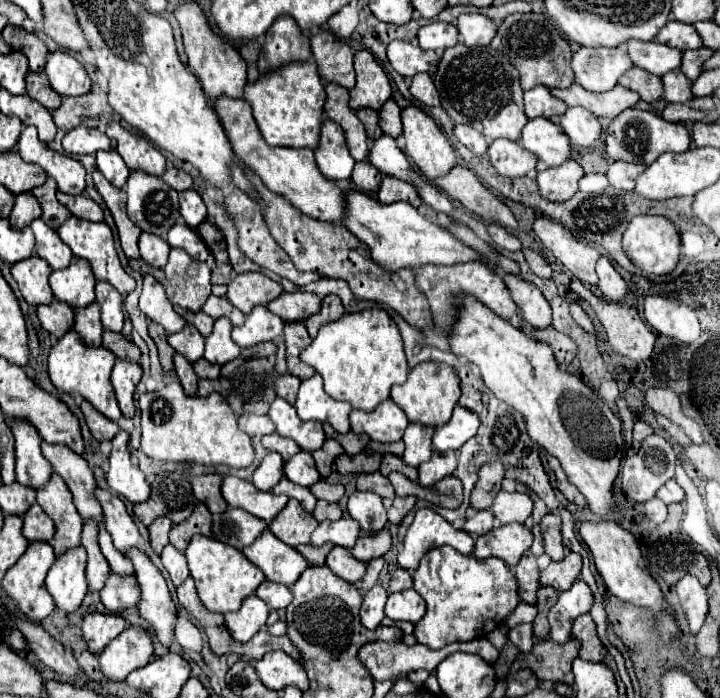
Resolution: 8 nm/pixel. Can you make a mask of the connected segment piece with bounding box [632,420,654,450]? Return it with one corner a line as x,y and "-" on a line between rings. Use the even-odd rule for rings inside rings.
638,420
638,422
634,424
634,442
632,442
632,448
638,450
638,448
640,448
640,442
642,442
648,434
652,434
652,432
654,432
654,430
652,430
646,422

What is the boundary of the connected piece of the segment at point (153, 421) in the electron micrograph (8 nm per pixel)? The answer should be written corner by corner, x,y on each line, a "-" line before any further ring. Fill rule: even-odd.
172,382
156,392
140,396
142,410
142,452
156,460
196,462
196,464
226,464
246,468
254,460
250,436
236,424
236,416
220,394
206,398
186,396
180,382

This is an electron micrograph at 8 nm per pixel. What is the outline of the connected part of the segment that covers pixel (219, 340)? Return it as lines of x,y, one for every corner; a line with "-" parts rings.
218,318
214,322
214,332
206,338
206,350
204,350
204,358
208,362
222,366
240,354
238,344
234,344
234,340
230,338
230,330
232,330
230,320

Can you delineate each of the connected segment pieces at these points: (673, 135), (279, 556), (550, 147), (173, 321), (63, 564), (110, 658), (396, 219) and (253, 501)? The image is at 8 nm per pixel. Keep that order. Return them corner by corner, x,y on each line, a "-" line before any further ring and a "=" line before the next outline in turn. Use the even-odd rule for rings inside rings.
628,108
622,114
618,114
606,130
606,152
610,154
612,160
652,164
664,152
686,152
688,148
690,132
684,124
666,122
662,116
638,108
=
266,530
254,544
246,546
242,552
264,572
266,580
284,586
292,586
310,566
310,562
296,548
278,540
270,530
=
548,118
528,120
520,144
534,152
546,166
560,166
570,158
570,138
562,132
560,124
554,124
=
150,274
144,276
144,288
140,296
140,310
152,320
164,326
168,334
180,332
184,328
184,318
178,316
164,294
164,286
=
82,546
70,548
54,560
54,566
48,570
46,588
54,596
56,608
70,614
82,604
88,582
86,582
86,550
=
130,626
100,654
102,672
112,680
124,680
132,670
152,660
152,638
144,628
=
348,190
344,196
346,196
346,222
342,224
346,226
348,232
358,236
358,240
368,244
374,262
382,264
382,268
386,268
388,272
396,272
400,268
414,270
422,264
454,264
466,260
480,260
480,256
472,248
460,244
448,230
424,218
422,214
418,214
414,206
406,202
394,202
386,206
358,190
=
226,476
222,484
222,496
232,508
242,508
266,522
272,522
274,516
286,506
288,498
286,496
276,496
272,492
262,492
254,488
252,482
236,478
236,476

